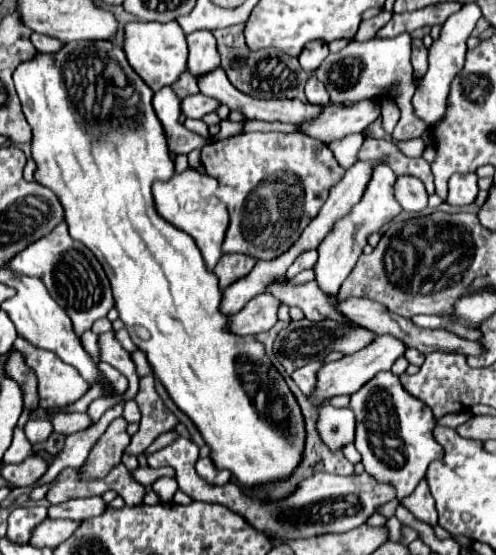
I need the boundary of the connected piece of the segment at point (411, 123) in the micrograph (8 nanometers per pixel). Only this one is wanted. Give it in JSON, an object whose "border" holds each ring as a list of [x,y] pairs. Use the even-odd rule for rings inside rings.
{"border":[[[402,33],[390,39],[370,39],[366,43],[350,43],[340,53],[330,53],[322,65],[316,69],[316,77],[326,83],[330,101],[336,105],[342,103],[356,103],[362,99],[374,99],[374,95],[396,95],[396,103],[400,107],[400,121],[394,127],[394,141],[408,141],[422,137],[426,131],[426,123],[422,119],[416,119],[414,107],[412,107],[412,95],[416,91],[414,79],[412,79],[412,65],[410,65],[410,53],[412,53],[412,35]]]}

